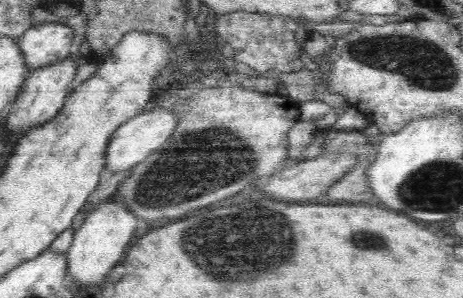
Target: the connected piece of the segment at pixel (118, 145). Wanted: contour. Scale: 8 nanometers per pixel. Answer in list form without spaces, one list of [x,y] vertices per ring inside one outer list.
[[[158,105],[150,111],[142,111],[136,117],[128,119],[126,123],[116,129],[110,138],[105,153],[105,171],[108,174],[115,174],[134,168],[140,161],[144,161],[152,151],[161,147],[172,135],[176,124],[177,113]]]

